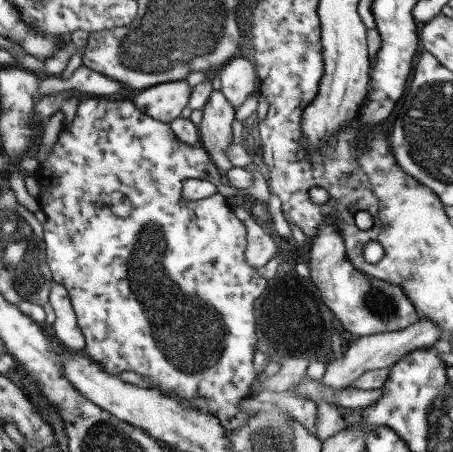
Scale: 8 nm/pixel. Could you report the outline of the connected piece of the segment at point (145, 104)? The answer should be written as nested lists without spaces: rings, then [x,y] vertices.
[[[185,80],[165,82],[145,88],[133,98],[133,105],[142,114],[157,119],[164,124],[179,118],[186,107],[191,88]]]

